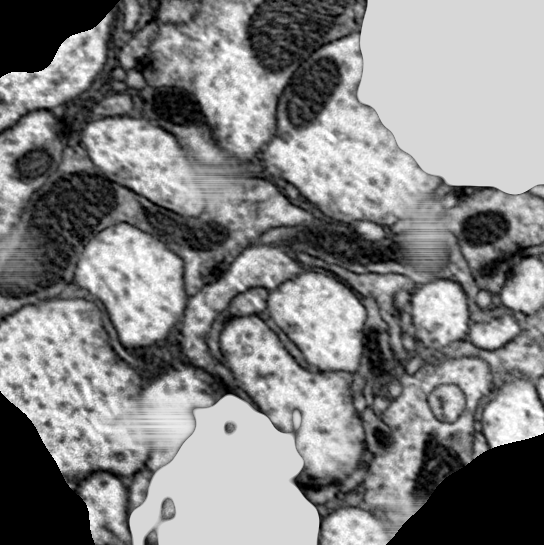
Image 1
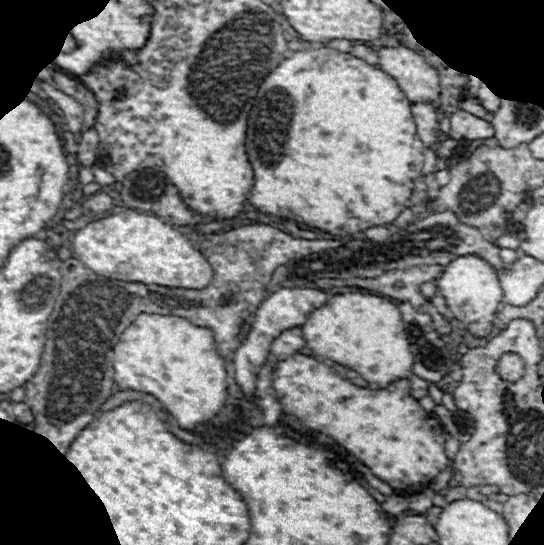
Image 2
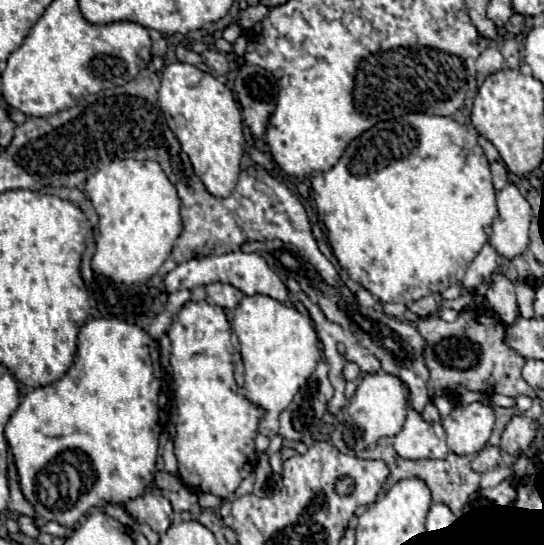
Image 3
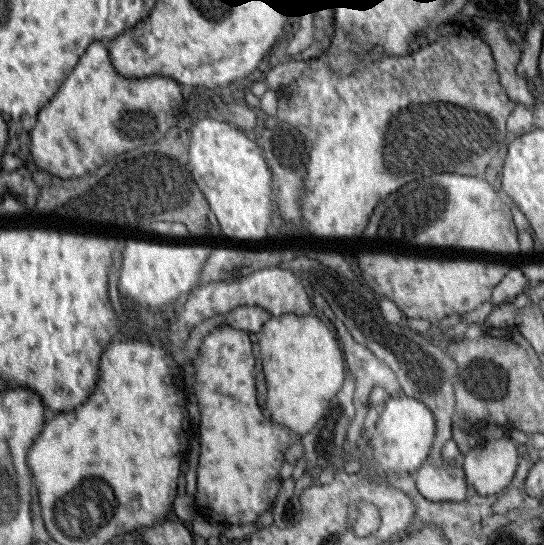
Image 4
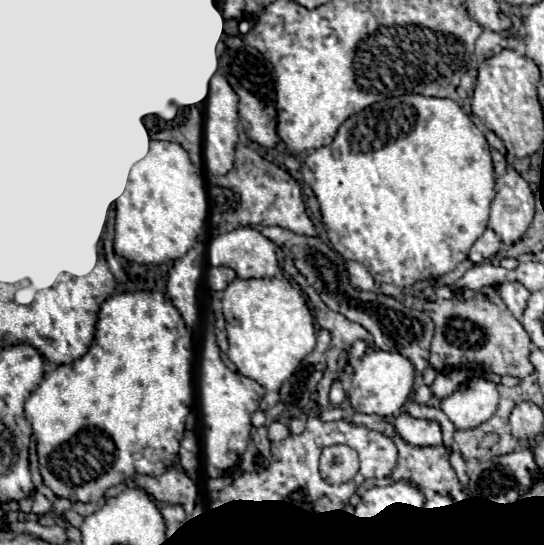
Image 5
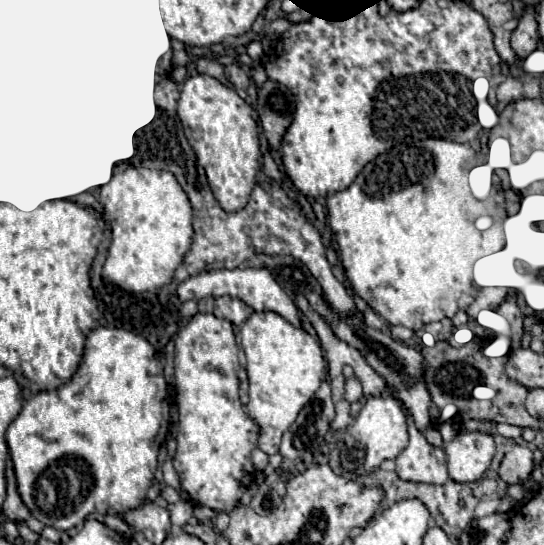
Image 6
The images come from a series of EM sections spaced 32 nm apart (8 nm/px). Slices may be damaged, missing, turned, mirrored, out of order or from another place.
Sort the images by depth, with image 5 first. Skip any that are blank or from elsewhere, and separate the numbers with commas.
5, 1, 4, 2, 3, 6

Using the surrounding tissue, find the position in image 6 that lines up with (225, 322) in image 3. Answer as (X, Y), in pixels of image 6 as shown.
(232, 336)

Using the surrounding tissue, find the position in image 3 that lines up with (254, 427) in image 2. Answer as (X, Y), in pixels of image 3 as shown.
(137, 321)

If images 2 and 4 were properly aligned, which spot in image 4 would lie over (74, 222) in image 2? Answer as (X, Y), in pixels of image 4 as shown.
(215, 111)

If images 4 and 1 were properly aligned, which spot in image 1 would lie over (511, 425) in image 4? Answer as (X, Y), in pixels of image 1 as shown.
(525, 247)

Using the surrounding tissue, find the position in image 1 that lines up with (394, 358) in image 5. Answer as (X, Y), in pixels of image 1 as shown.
(437, 284)

